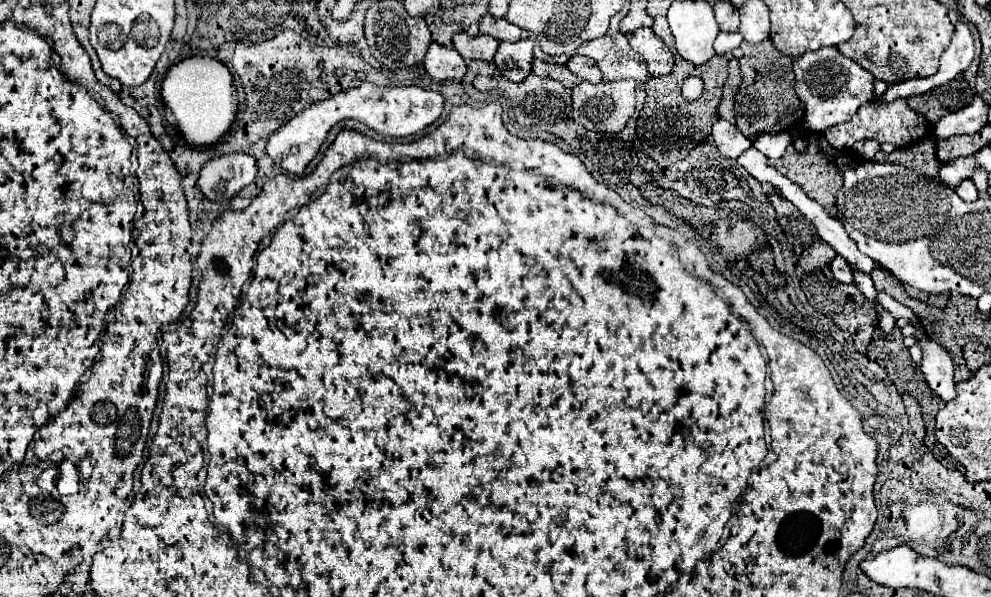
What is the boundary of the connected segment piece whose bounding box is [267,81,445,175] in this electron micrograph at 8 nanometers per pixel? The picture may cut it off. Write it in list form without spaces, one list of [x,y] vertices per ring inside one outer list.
[[[363,81],[359,87],[341,91],[331,99],[313,103],[305,111],[297,113],[289,123],[285,123],[269,137],[267,155],[287,173],[301,175],[311,159],[317,155],[329,129],[343,119],[355,119],[359,123],[365,123],[369,129],[381,135],[407,137],[435,123],[443,113],[443,105],[445,97],[437,91],[425,91],[421,87],[377,87],[369,81]]]

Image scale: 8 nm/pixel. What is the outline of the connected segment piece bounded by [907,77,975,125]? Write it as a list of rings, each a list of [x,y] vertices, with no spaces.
[[[957,77],[951,83],[937,87],[929,93],[909,97],[907,103],[913,111],[919,111],[919,115],[923,115],[931,125],[935,125],[943,115],[967,107],[973,95],[975,93],[969,89],[969,83],[963,77]]]

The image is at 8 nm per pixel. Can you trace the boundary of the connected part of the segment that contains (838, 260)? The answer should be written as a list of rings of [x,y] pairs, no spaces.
[[[837,255],[837,257],[829,263],[829,267],[831,267],[833,277],[835,277],[839,283],[853,283],[853,273],[851,273],[851,269],[849,269],[849,263],[847,263],[841,255]]]

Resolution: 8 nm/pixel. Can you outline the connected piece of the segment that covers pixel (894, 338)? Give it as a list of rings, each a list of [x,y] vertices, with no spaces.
[[[877,327],[875,333],[873,333],[873,339],[871,339],[871,345],[867,347],[867,355],[869,355],[869,359],[877,361],[883,369],[887,369],[887,373],[889,373],[889,377],[891,377],[891,381],[893,381],[893,385],[897,387],[899,393],[911,393],[911,395],[921,403],[921,407],[923,407],[923,421],[925,421],[927,425],[933,423],[933,421],[935,421],[935,415],[933,415],[933,413],[935,413],[937,407],[939,407],[939,405],[937,405],[939,397],[927,387],[923,375],[919,373],[917,365],[913,363],[913,359],[911,359],[911,355],[909,355],[909,349],[903,345],[901,329],[899,329],[899,327],[893,327],[891,333],[885,333],[885,331],[881,331],[881,329]]]

